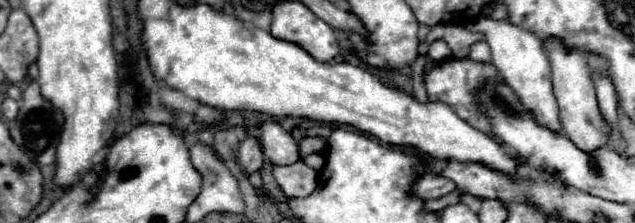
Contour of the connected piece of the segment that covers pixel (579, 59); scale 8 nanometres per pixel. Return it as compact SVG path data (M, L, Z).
M549 39L543 43L547 57L553 69L553 91L561 109L563 133L581 149L581 151L597 151L605 147L611 135L611 127L603 123L603 115L599 115L599 103L595 99L595 85L591 83L591 73L587 71L587 57L581 51L569 51L559 39Z

